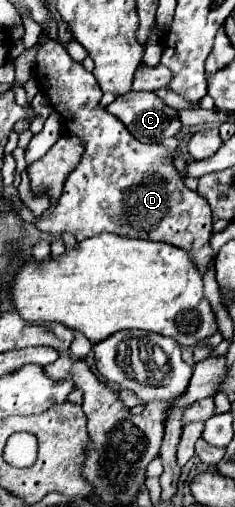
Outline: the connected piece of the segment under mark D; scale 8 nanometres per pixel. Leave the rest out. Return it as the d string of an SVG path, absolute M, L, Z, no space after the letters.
M44 32L38 42L38 84L48 92L50 102L62 116L66 132L86 140L86 152L68 176L54 210L44 212L34 220L36 228L52 236L70 232L78 242L100 232L168 242L186 250L196 270L204 274L216 258L216 252L210 248L214 222L208 202L184 186L184 180L170 162L168 148L162 144L138 142L116 116L100 108L98 102L104 92L92 72L80 62L74 62L66 48L56 40L50 40Z

